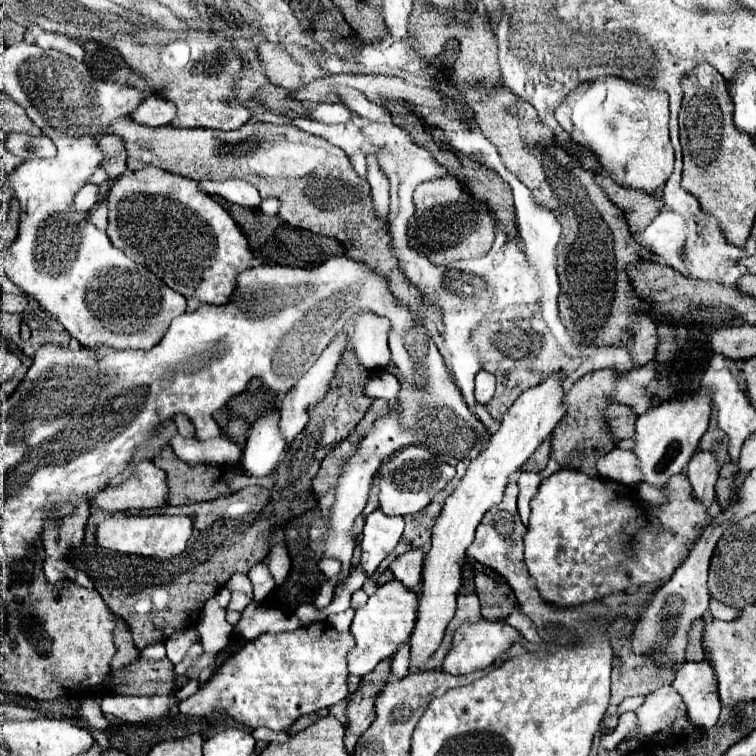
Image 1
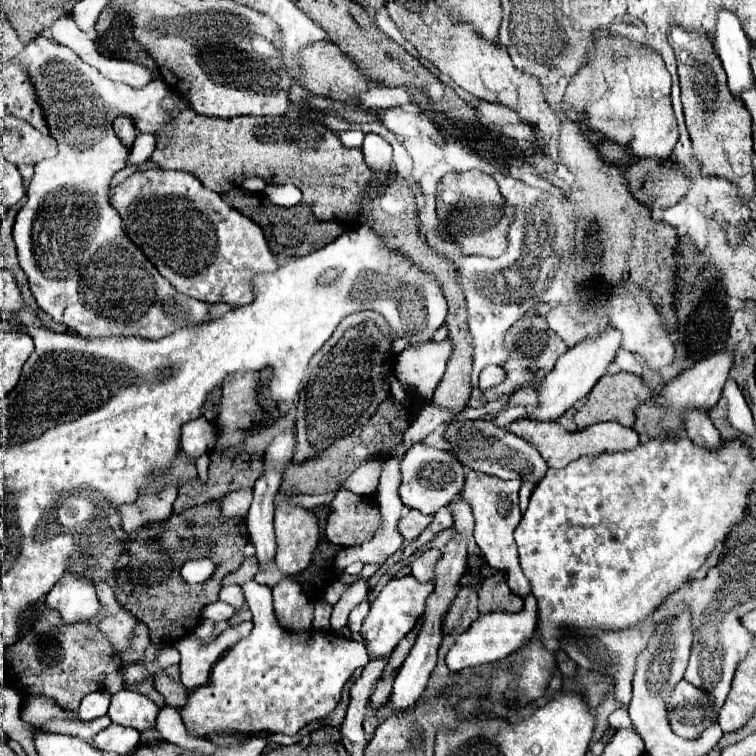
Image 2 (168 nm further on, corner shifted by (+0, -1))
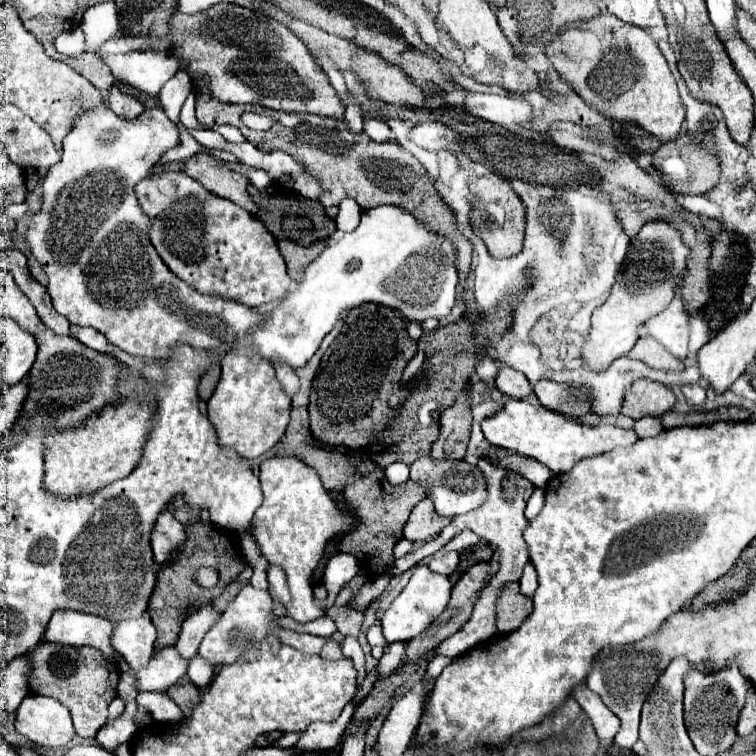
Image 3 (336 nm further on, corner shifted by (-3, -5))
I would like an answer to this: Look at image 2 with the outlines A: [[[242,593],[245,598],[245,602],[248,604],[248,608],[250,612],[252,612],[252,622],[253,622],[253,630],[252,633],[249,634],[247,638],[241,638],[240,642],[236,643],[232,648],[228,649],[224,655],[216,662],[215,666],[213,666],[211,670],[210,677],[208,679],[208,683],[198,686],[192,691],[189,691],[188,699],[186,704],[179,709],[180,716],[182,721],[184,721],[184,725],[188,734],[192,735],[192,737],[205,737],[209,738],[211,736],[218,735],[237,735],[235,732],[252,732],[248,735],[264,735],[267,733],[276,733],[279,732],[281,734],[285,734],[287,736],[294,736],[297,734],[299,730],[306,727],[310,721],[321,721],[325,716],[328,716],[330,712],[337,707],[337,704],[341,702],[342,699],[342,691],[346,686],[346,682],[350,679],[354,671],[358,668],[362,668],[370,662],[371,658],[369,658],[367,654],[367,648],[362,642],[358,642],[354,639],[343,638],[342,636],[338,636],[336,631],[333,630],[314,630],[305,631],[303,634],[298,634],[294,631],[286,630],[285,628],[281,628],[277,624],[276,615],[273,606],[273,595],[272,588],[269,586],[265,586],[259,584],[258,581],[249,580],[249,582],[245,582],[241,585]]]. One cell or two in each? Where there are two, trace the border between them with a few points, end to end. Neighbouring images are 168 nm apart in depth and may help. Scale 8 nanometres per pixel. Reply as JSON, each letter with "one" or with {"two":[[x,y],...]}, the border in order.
{"A":"one"}

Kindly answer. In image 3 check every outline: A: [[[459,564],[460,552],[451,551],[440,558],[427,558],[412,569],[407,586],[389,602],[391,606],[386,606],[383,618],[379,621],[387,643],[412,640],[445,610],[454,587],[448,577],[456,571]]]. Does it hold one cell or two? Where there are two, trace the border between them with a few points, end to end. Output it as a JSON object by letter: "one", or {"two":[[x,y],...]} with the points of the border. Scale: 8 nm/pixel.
{"A":{"two":[[425,562],[434,572],[443,573],[447,577]]}}

